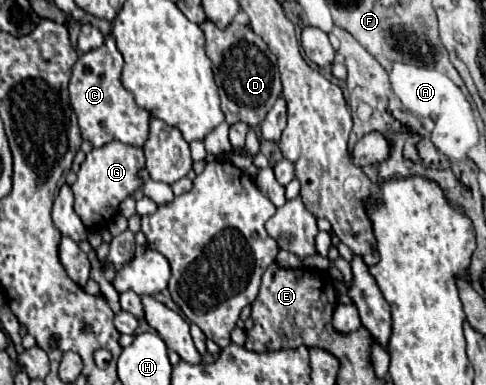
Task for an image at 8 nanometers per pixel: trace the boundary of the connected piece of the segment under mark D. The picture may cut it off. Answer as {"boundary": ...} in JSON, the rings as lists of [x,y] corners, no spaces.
{"boundary":[[[208,20],[200,28],[206,34],[206,52],[214,66],[214,78],[220,88],[222,112],[226,114],[228,126],[244,122],[250,128],[256,128],[270,112],[276,98],[282,94],[276,56],[268,50],[268,44],[248,26],[232,22],[226,30],[220,30]]]}

